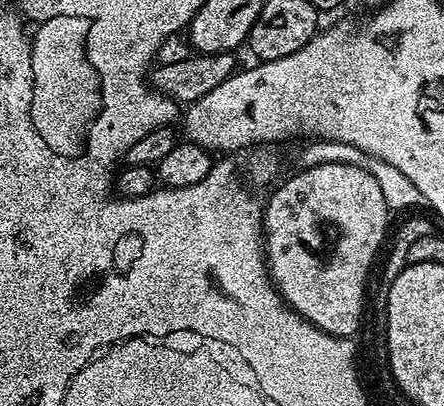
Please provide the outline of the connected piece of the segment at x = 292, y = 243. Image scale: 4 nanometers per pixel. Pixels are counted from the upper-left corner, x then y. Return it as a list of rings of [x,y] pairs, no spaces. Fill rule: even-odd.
[[[329,161],[323,165],[313,165],[307,169],[299,168],[298,173],[294,173],[264,205],[262,215],[262,232],[264,234],[264,252],[266,255],[266,267],[270,271],[270,280],[283,301],[290,308],[294,309],[306,321],[312,322],[320,331],[324,331],[333,337],[350,339],[355,336],[363,327],[362,308],[366,305],[366,280],[370,277],[370,268],[374,265],[374,256],[378,253],[378,248],[382,245],[382,240],[386,237],[386,228],[390,225],[392,210],[386,204],[384,191],[380,191],[380,183],[376,180],[371,170],[358,163],[349,161]]]

